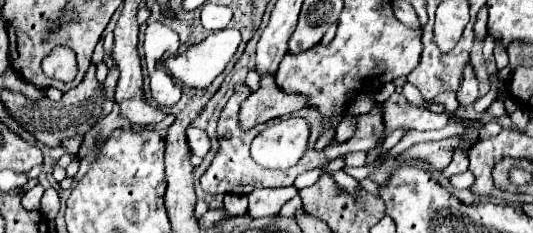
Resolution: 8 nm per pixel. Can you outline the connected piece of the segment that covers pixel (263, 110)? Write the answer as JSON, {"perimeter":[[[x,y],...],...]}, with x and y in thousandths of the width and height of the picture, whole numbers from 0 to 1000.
{"perimeter":[[[495,322],[495,339],[488,339],[484,391],[477,391],[473,416],[465,416],[462,442],[454,442],[454,554],[469,554],[484,528],[544,494],[570,459],[570,425],[563,425],[563,408],[533,408],[533,391],[518,373],[514,339],[518,322]]]}

